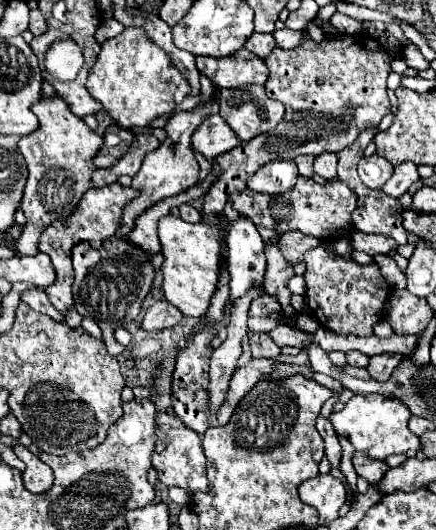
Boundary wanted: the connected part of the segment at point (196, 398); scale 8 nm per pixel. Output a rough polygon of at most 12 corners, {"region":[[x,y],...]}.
{"region":[[202,330],[178,354],[172,408],[200,436],[208,430],[208,358]]}

